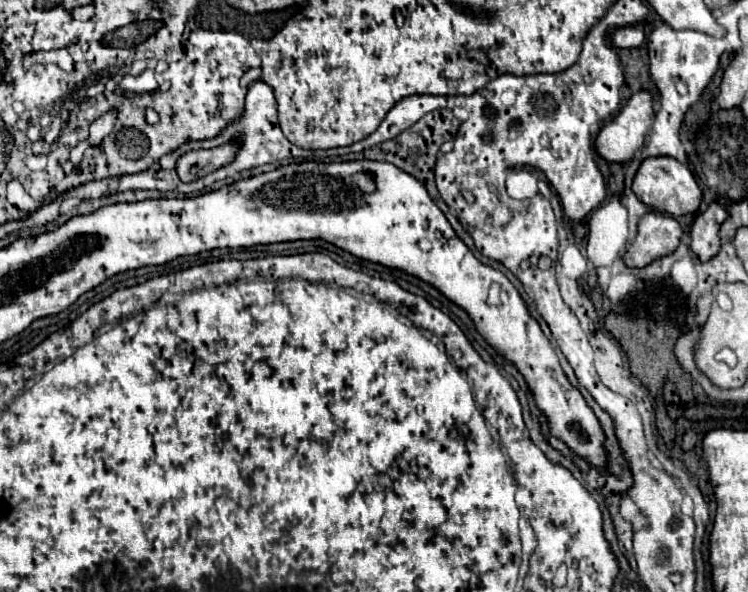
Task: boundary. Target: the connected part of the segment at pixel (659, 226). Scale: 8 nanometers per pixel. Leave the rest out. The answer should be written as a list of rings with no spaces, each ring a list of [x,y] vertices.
[[[647,212],[637,226],[637,236],[623,256],[629,268],[645,268],[653,260],[669,256],[683,236],[681,224],[661,212]]]

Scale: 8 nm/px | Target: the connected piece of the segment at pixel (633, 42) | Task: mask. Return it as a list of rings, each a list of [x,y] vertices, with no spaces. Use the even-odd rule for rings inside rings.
[[[631,26],[625,28],[617,28],[611,34],[611,46],[619,48],[619,50],[637,48],[645,41],[645,35],[642,30],[635,29]]]

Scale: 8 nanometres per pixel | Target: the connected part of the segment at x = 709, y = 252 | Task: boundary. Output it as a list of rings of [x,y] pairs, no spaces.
[[[709,204],[705,212],[697,214],[693,226],[691,226],[691,250],[701,260],[707,262],[713,258],[721,246],[719,242],[719,226],[727,220],[727,212],[717,204]]]

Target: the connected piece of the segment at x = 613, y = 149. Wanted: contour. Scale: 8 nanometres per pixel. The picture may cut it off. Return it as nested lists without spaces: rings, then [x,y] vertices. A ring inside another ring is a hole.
[[[645,90],[633,94],[619,114],[601,128],[595,140],[597,154],[609,164],[629,162],[637,148],[641,148],[645,142],[645,136],[651,128],[651,114],[651,94]]]

